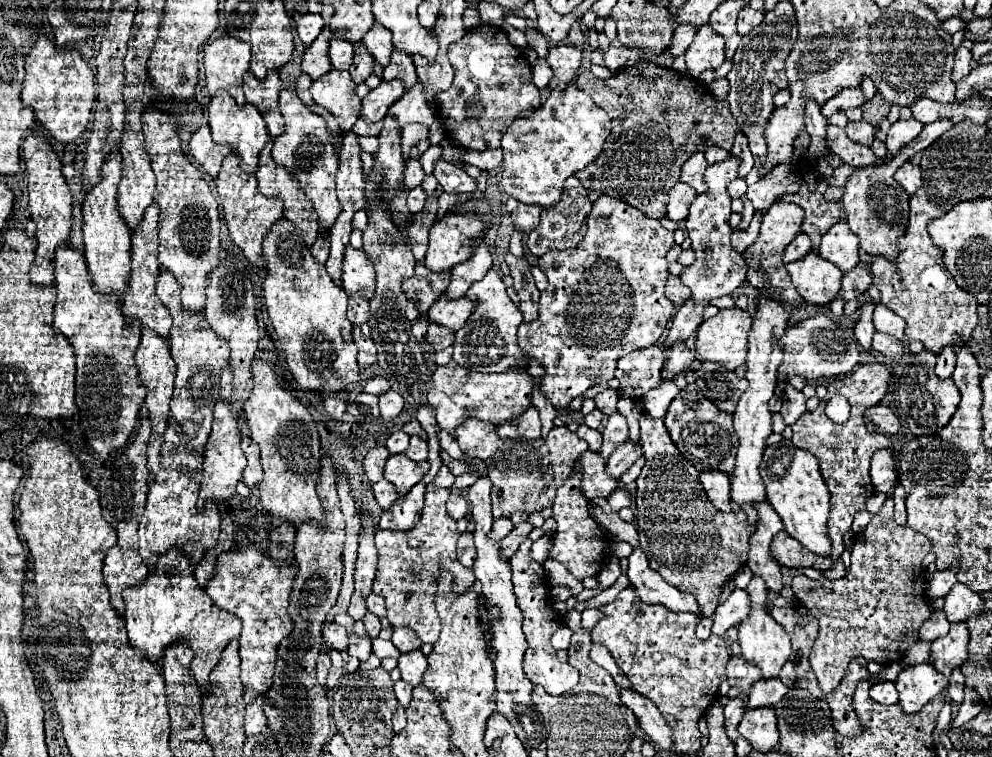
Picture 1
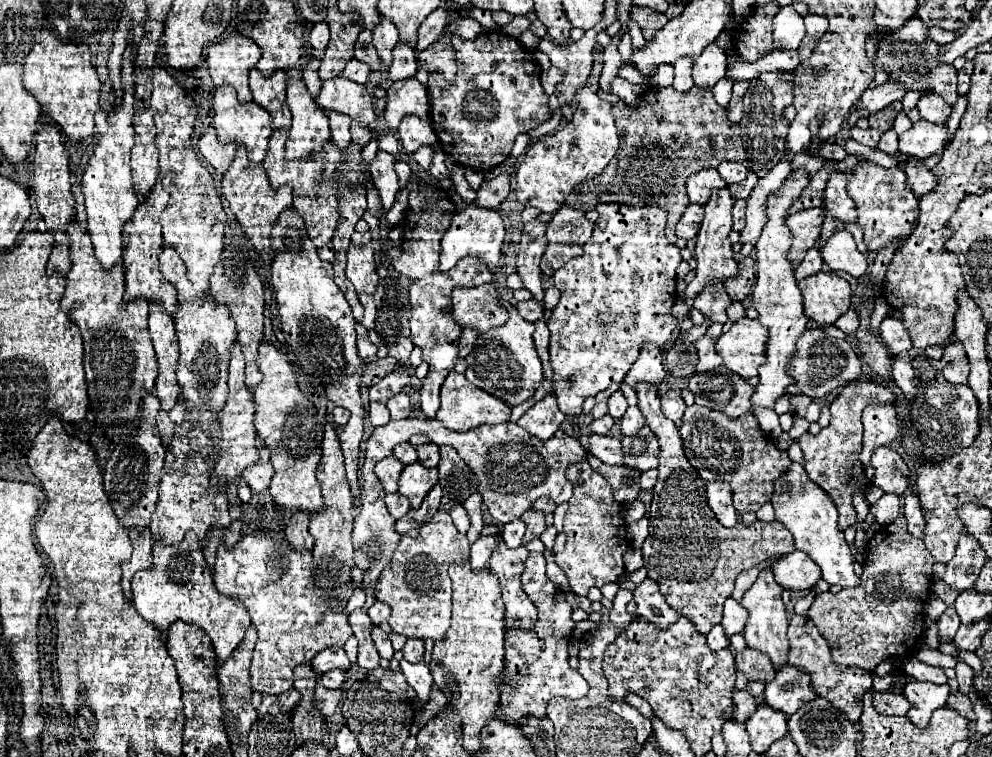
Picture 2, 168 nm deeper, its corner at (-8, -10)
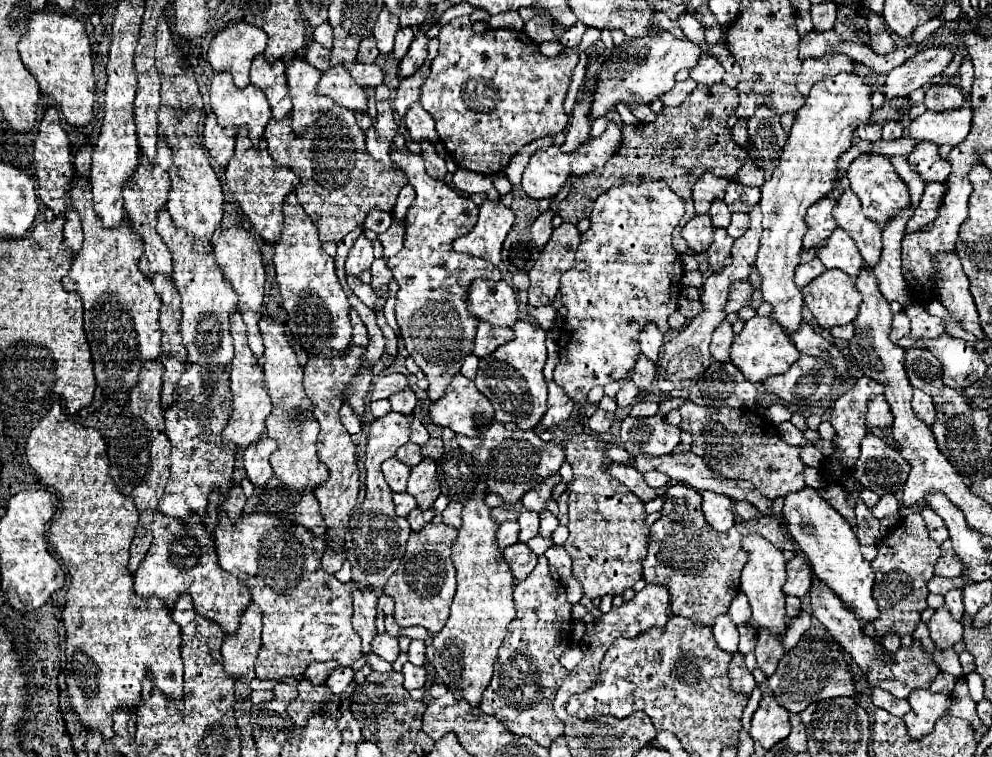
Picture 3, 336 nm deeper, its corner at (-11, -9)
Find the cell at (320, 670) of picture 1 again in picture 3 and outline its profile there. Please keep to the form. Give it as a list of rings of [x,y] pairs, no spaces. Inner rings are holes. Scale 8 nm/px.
[[[337,667],[325,681],[325,685],[333,691],[333,693],[345,693],[345,689],[349,687],[349,683],[353,681],[355,671],[351,667]]]

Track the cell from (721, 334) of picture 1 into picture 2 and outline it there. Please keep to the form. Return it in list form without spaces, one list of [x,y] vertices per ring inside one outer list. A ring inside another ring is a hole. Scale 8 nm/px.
[[[740,318],[716,340],[716,352],[722,356],[722,366],[742,378],[752,378],[758,374],[758,366],[764,362],[766,340],[768,330],[762,328],[758,320]]]

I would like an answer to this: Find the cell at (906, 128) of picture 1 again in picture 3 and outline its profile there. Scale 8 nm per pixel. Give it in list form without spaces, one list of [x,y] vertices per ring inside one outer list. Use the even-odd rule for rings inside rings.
[[[967,101],[963,103],[963,107],[945,113],[925,111],[909,125],[909,135],[917,141],[929,139],[937,145],[943,143],[959,145],[969,133],[971,117],[973,117],[973,107],[969,107]]]

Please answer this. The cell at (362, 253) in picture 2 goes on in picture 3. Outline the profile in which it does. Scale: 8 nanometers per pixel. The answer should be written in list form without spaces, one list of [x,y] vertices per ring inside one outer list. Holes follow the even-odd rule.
[[[359,235],[347,255],[345,271],[349,275],[359,277],[363,283],[371,283],[371,273],[369,273],[371,263],[373,263],[373,245],[365,235]]]

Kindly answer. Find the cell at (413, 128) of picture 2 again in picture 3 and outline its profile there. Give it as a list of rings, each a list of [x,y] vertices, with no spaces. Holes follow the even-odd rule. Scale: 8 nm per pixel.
[[[413,103],[413,107],[409,107],[405,115],[405,125],[413,141],[421,141],[421,139],[429,139],[431,143],[439,141],[439,135],[435,131],[435,121],[431,119],[429,113],[425,113],[425,109],[419,103]]]

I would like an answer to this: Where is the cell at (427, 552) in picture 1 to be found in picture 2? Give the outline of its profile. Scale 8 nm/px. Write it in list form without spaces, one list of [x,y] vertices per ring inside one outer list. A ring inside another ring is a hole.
[[[438,510],[430,522],[420,528],[418,538],[402,536],[390,564],[382,570],[376,584],[376,600],[392,608],[392,632],[406,638],[430,638],[432,642],[444,640],[450,626],[450,580],[448,564],[462,564],[470,556],[470,542],[466,534],[454,528],[450,514]]]

